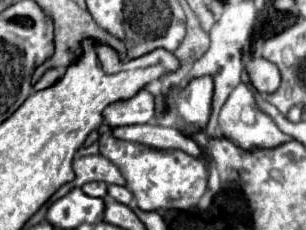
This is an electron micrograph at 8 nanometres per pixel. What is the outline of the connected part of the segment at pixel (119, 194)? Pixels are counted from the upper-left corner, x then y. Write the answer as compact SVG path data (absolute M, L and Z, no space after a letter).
M115 184L110 185L107 193L111 198L115 198L117 202L127 204L127 206L133 208L133 200L135 200L135 198L133 198L133 194L129 194L129 190L127 190L125 186L115 186Z

